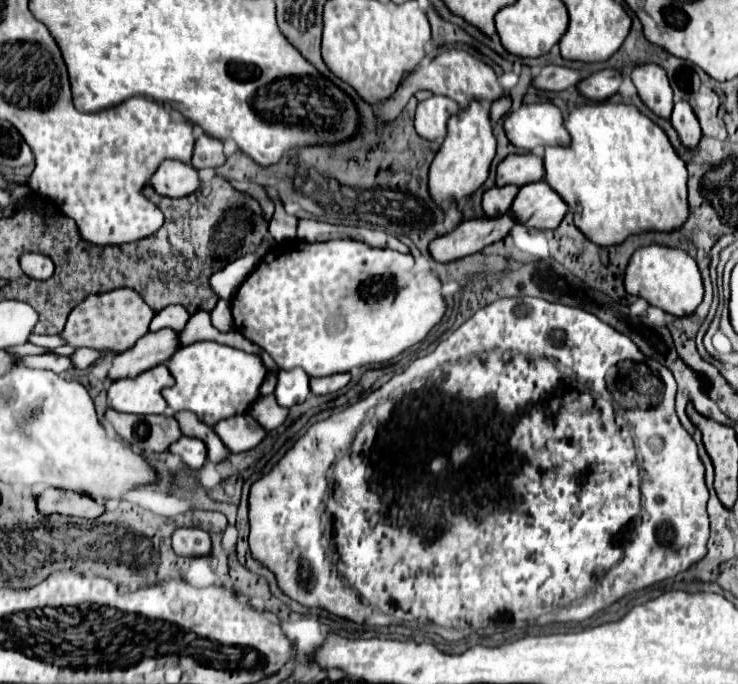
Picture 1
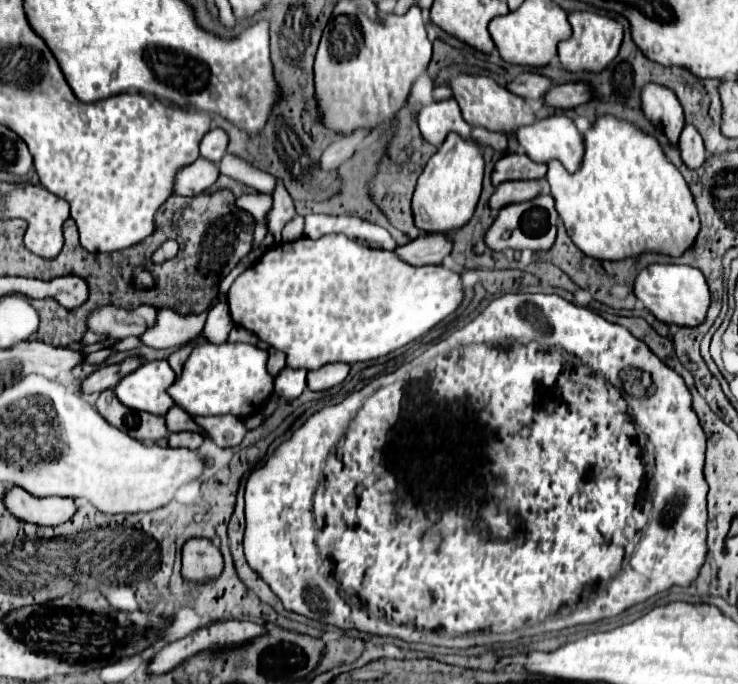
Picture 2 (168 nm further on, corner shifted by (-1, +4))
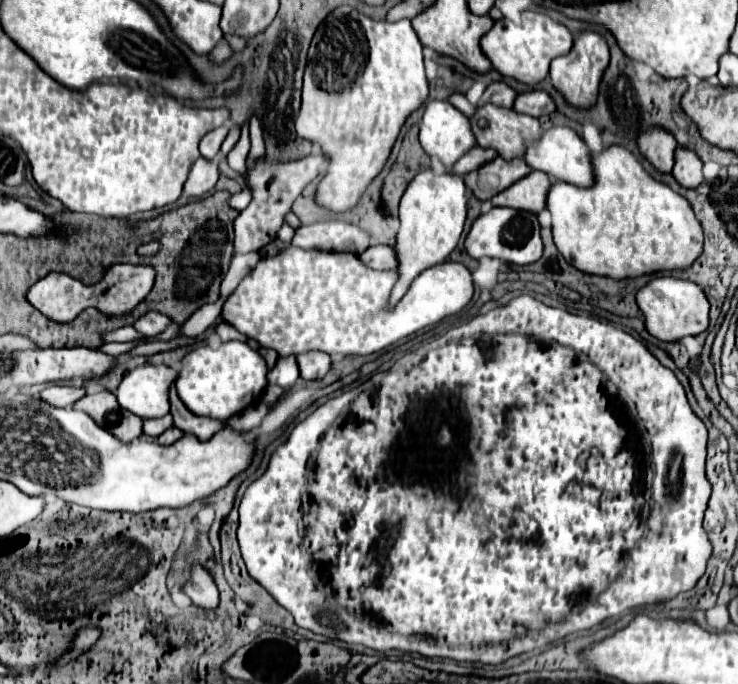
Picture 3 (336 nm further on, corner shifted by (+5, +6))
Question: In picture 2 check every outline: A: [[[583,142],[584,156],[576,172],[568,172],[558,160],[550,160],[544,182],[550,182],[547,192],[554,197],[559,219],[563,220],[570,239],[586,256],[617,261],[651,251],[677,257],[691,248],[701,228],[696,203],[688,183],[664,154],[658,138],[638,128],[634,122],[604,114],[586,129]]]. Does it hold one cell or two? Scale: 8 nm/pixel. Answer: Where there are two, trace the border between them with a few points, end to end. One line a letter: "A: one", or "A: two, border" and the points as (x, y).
A: one

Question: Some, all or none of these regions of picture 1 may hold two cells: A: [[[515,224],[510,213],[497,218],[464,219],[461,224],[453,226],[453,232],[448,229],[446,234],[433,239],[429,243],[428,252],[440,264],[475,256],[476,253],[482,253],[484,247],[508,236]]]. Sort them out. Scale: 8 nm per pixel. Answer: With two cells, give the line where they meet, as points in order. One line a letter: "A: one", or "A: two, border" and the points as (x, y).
A: one

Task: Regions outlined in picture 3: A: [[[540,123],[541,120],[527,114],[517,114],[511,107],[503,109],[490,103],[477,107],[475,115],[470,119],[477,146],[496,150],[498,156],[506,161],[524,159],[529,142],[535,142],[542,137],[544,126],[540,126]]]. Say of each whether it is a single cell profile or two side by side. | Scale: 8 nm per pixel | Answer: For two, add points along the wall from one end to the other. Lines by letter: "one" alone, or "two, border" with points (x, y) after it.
A: one

